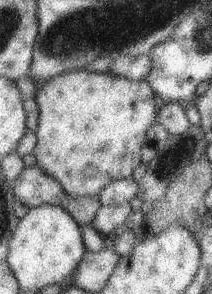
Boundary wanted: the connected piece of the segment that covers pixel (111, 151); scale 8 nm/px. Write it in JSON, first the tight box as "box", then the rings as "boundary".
{"box":[33,69,157,198],"boundary":[[[78,69],[49,80],[37,92],[38,124],[37,145],[33,156],[36,166],[55,178],[69,198],[100,195],[111,180],[132,177],[142,162],[142,147],[149,128],[157,120],[157,96],[146,81],[129,81],[123,76],[109,73],[89,72]]]}

